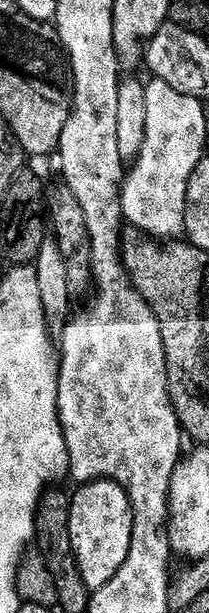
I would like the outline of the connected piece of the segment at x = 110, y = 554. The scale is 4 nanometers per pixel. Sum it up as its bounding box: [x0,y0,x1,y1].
[69,480,135,592]

